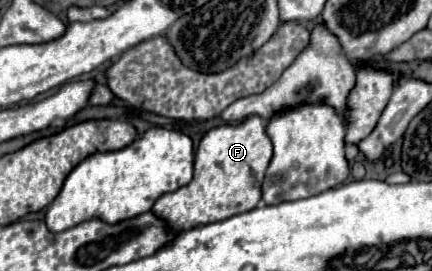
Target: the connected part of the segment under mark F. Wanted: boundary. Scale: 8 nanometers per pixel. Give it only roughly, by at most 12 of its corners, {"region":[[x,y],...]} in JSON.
{"region":[[259,115],[211,129],[193,181],[153,213],[173,231],[261,205],[273,145]]}

